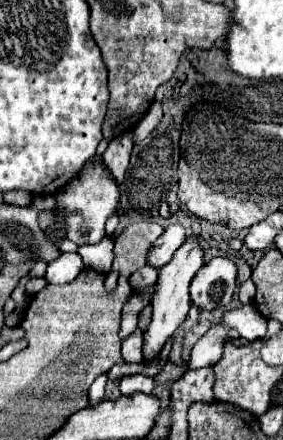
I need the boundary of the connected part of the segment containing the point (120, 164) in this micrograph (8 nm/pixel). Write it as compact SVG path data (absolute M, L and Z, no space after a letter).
M131 133L121 135L121 139L111 139L107 151L101 155L105 167L109 169L109 173L113 175L115 183L121 183L129 165L129 155L133 149L133 141L131 141Z

